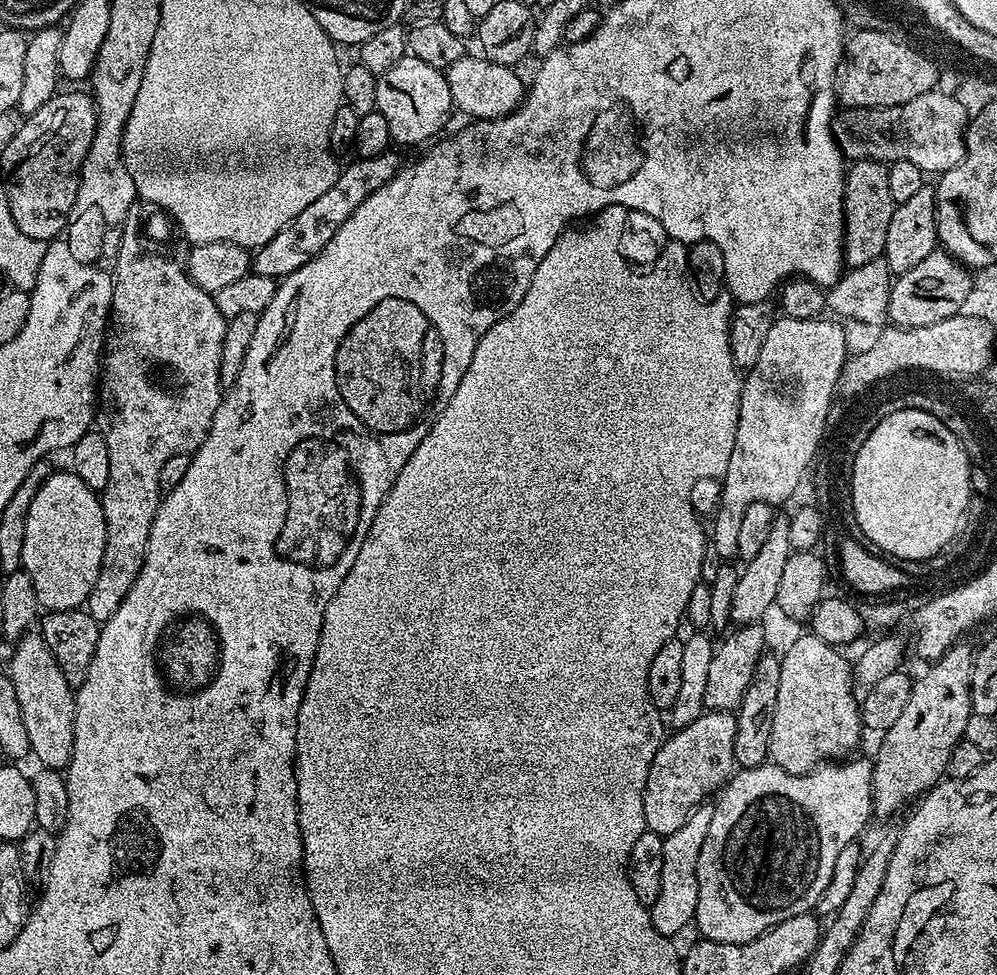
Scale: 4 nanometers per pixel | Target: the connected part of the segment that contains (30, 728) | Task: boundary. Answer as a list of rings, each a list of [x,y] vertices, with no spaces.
[[[37,631],[26,632],[15,641],[13,648],[8,675],[14,684],[18,706],[21,707],[22,720],[31,744],[31,755],[36,756],[38,764],[43,767],[65,769],[73,750],[75,691],[66,681],[50,648]]]

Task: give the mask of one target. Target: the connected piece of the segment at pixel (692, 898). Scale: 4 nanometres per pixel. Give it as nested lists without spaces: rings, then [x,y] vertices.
[[[705,802],[698,805],[690,814],[690,818],[674,834],[664,837],[662,846],[662,890],[658,890],[658,898],[650,906],[652,925],[658,934],[669,938],[676,935],[684,927],[691,925],[696,919],[698,906],[698,854],[702,850],[702,842],[706,842],[706,830],[710,830],[712,804]]]

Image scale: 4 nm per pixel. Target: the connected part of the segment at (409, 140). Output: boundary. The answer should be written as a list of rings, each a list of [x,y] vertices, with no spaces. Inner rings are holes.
[[[405,54],[377,79],[376,111],[386,118],[397,145],[420,144],[423,140],[439,137],[445,131],[443,128],[448,115],[454,112],[447,75],[441,69],[430,66],[430,62],[422,62],[422,58]]]

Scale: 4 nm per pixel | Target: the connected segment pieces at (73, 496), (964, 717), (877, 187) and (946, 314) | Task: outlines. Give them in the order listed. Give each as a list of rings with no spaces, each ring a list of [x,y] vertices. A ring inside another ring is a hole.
[[[49,474],[38,490],[36,500],[30,502],[26,518],[26,534],[22,537],[22,558],[20,567],[30,574],[34,582],[34,594],[47,611],[70,610],[83,605],[92,589],[92,582],[98,578],[100,549],[106,546],[106,518],[100,515],[100,501],[94,498],[93,490],[74,474],[56,476]]]
[[[961,642],[954,645],[940,660],[929,663],[920,680],[918,676],[913,683],[910,699],[907,700],[898,722],[894,722],[894,726],[890,726],[890,730],[879,737],[880,749],[872,760],[872,810],[877,817],[894,815],[906,800],[915,801],[923,796],[928,789],[940,783],[947,773],[950,750],[954,750],[954,746],[958,746],[958,742],[964,738],[966,722],[972,717],[968,683],[970,670],[974,666],[973,651],[973,645]]]
[[[871,159],[853,161],[845,171],[844,181],[844,259],[849,267],[863,268],[866,262],[883,255],[886,233],[895,209],[888,164]]]
[[[937,250],[926,254],[914,270],[906,270],[893,279],[887,319],[897,328],[917,328],[957,315],[972,292],[972,276],[949,252]]]

